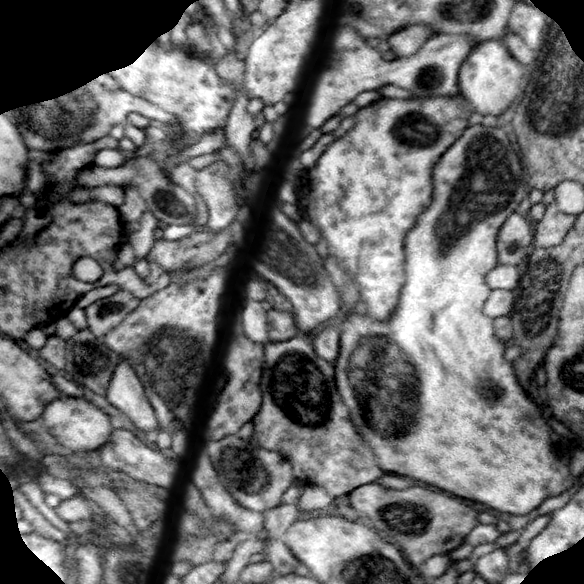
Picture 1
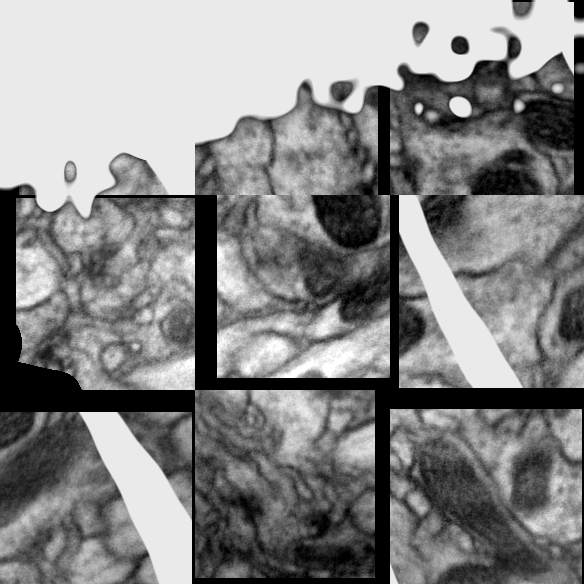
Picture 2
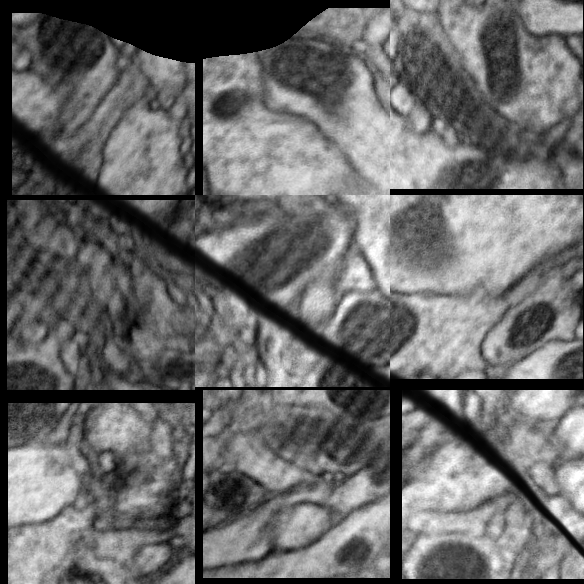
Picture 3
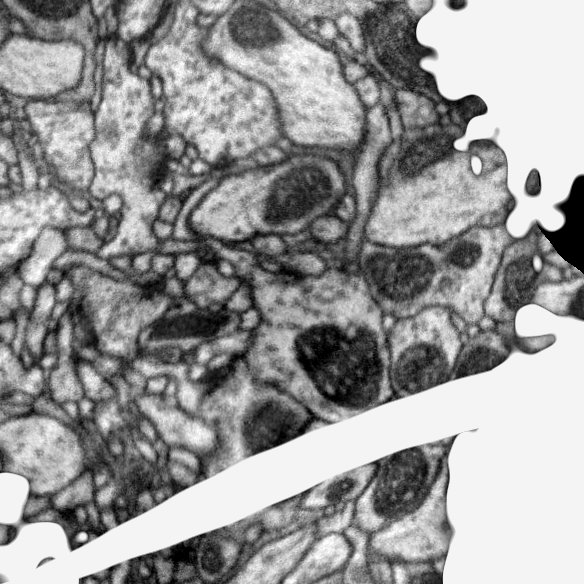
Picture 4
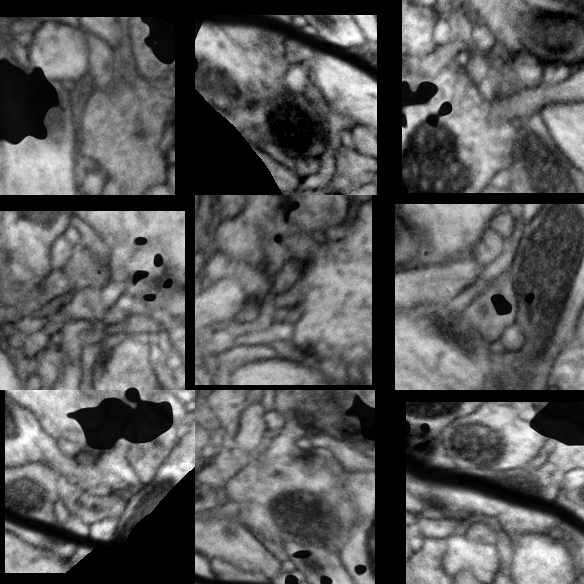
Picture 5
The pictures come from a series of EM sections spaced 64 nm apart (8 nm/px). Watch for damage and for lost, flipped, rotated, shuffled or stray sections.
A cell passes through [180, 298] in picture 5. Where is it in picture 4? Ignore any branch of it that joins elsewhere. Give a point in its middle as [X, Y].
[101, 226]

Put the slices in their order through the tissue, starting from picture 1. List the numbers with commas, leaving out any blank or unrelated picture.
1, 3, 2, 4, 5

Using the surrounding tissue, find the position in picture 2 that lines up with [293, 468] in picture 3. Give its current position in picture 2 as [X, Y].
[266, 290]

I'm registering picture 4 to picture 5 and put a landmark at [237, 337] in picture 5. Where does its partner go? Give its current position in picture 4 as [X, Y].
[174, 203]

